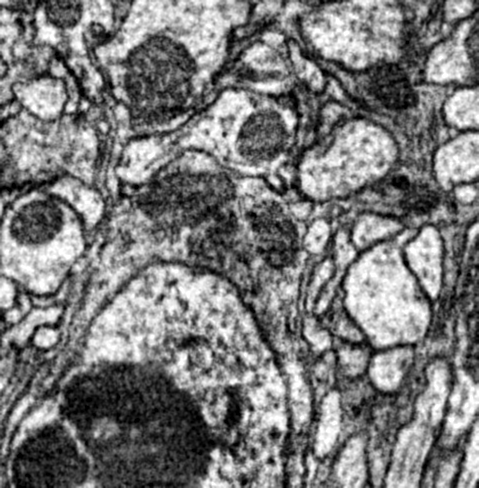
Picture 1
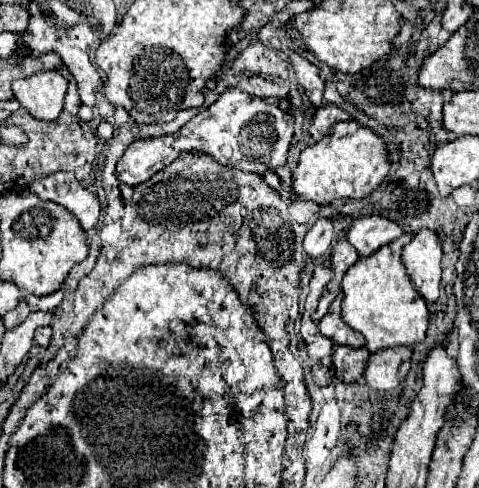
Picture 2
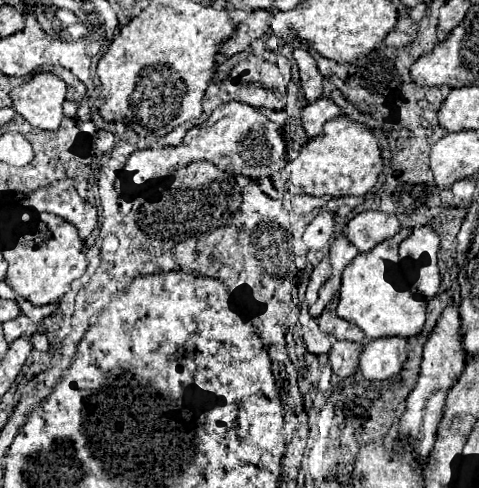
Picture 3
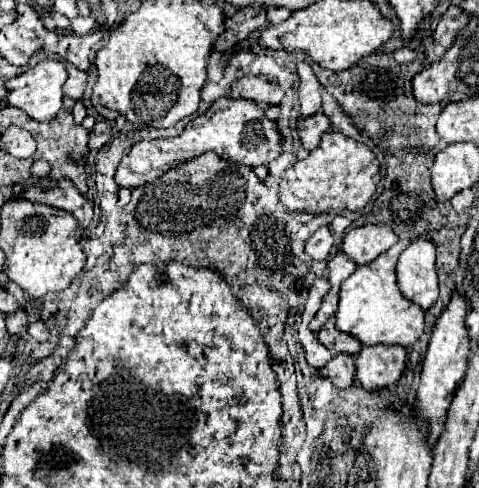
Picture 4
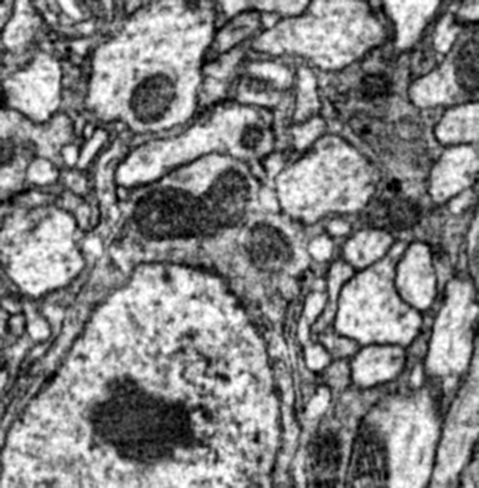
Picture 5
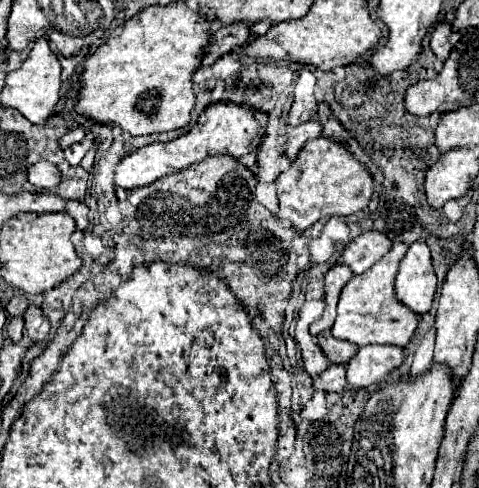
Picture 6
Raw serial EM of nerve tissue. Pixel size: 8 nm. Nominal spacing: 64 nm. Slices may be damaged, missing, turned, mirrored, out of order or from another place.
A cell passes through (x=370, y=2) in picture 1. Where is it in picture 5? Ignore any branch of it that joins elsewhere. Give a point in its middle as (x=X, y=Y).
(x=337, y=30)

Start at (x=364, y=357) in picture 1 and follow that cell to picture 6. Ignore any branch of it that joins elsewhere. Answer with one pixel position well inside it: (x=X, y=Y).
(x=334, y=378)

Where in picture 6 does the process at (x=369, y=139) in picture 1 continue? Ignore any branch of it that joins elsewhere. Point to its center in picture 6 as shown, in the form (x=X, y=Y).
(x=327, y=180)

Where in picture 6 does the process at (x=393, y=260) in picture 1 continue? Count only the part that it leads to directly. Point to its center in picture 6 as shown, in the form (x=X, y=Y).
(x=370, y=313)

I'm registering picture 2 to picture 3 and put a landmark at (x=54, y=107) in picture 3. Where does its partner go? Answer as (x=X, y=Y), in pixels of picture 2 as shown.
(x=54, y=98)

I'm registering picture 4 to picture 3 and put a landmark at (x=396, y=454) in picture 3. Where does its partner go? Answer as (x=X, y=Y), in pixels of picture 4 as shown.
(x=396, y=463)

